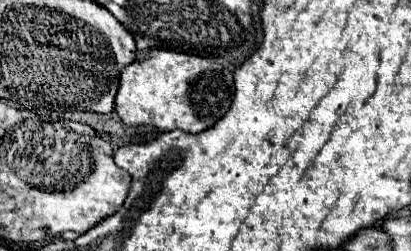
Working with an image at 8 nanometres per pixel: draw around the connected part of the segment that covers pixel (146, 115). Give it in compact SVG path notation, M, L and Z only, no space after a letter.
M159 50L155 56L135 60L121 72L115 112L129 126L155 126L159 132L183 130L199 134L211 128L231 106L233 74L219 62L203 56Z

